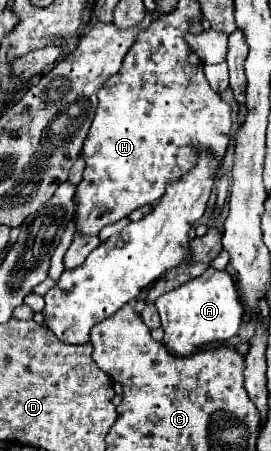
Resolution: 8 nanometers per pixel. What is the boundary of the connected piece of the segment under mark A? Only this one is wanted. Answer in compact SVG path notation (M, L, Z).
M207 268L199 278L175 288L155 302L163 328L163 346L175 356L191 356L211 342L229 340L237 334L243 322L243 306L239 302L239 292L225 270Z

